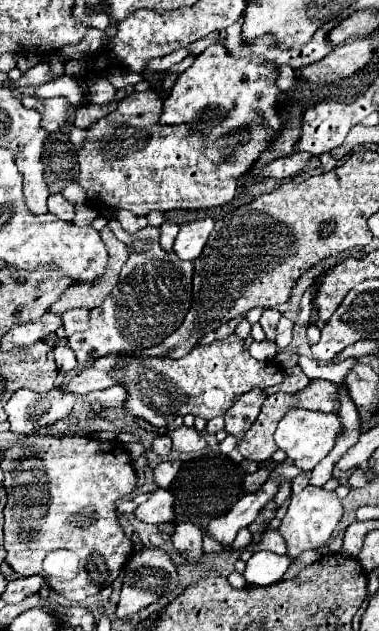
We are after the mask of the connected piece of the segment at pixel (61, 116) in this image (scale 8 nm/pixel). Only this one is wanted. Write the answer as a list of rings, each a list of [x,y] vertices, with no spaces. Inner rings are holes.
[[[25,98],[23,104],[43,104],[39,106],[41,112],[41,128],[47,132],[55,132],[59,130],[71,114],[71,104],[67,102],[67,98],[49,98],[49,100],[37,100],[37,98]]]

